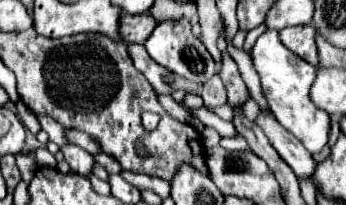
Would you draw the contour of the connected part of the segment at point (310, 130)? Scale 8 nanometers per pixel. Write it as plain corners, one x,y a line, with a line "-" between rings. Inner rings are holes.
268,29
258,37
258,41
254,43
250,51
250,57
252,57
254,69
260,75
260,83
262,83
262,91
268,101
268,107
278,119
278,123
282,123
310,153
322,151
322,147
328,143
330,115
318,109
308,97
310,85
314,83
314,77
316,77
316,69
310,63
306,63
302,57
286,49
276,29

